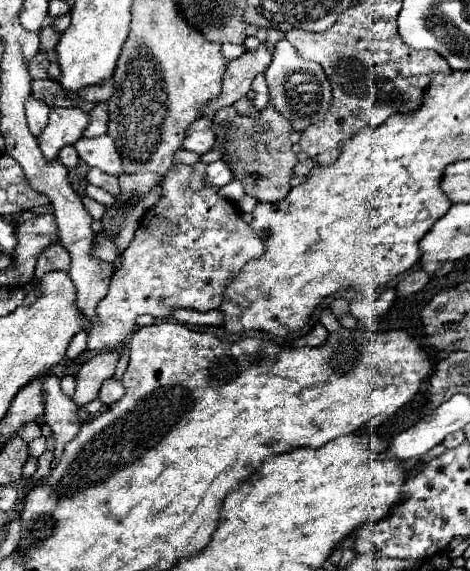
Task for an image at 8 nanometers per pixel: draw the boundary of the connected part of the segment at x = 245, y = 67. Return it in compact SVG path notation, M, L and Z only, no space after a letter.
M260 44L258 50L246 52L244 56L232 60L224 74L222 94L204 108L204 116L214 116L224 106L230 106L238 98L242 98L250 90L254 76L264 72L270 62L272 62L272 50L266 48L264 44Z

